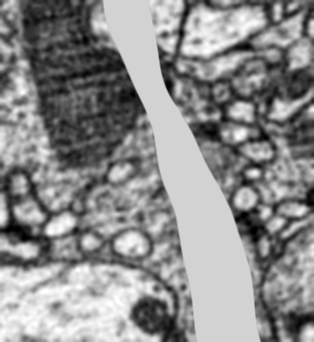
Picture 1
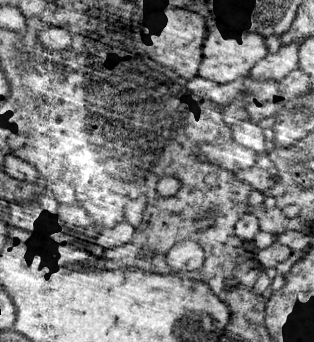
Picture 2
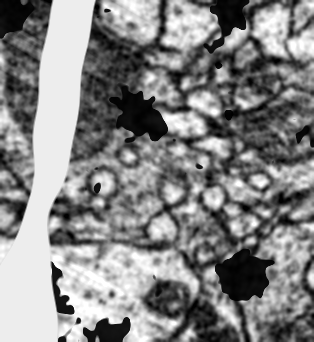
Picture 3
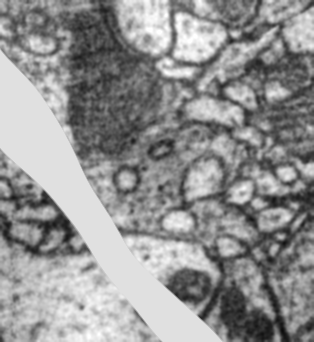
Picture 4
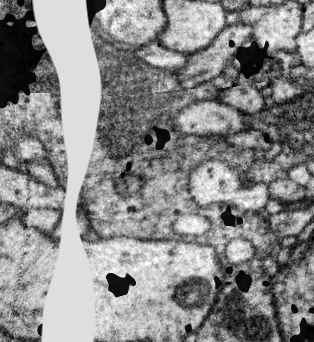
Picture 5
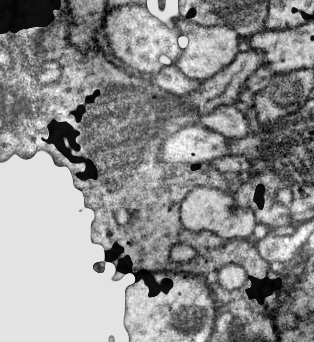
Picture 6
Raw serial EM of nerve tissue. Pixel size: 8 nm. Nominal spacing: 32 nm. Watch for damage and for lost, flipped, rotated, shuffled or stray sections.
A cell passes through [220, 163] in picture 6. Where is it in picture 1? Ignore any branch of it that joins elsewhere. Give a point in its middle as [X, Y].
[261, 151]

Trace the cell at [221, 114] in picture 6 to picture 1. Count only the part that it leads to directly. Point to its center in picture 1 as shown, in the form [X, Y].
[242, 110]

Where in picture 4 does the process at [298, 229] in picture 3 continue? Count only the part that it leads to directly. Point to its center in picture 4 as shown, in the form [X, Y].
[308, 282]

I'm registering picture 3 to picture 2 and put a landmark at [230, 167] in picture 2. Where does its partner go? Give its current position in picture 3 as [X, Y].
[186, 135]

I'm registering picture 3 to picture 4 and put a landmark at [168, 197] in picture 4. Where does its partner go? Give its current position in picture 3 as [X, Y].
[151, 204]

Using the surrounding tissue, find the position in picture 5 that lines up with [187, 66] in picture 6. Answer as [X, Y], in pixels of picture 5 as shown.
[170, 40]

